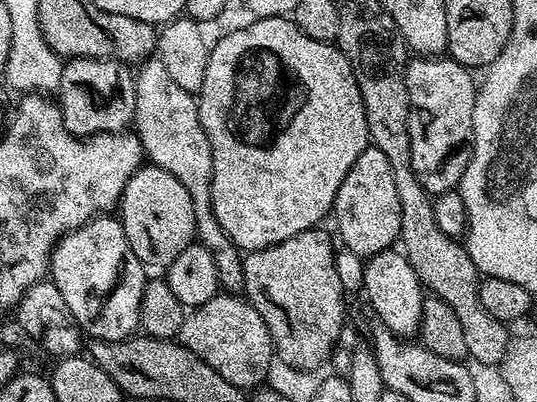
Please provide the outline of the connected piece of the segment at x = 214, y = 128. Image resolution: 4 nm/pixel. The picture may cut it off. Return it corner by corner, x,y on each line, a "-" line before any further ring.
261,17
252,22
252,25
247,25
244,29
235,29
232,33
225,34
216,45
214,42
210,46
209,63
205,67
205,83
197,94
201,127
205,127
205,135
209,135
209,147
213,151
211,180
213,215
217,223
221,223
221,231
229,235
229,239
240,251
264,249
285,239
293,239
293,235
301,235
301,231
316,228
320,224
319,220
334,210
341,179
349,175
349,167
357,163
357,155
361,155
361,151
365,151
369,144
365,107
361,91
357,87
357,79
353,75
353,67
347,56
334,44
309,39
309,35
305,35
295,25
294,20
287,17

